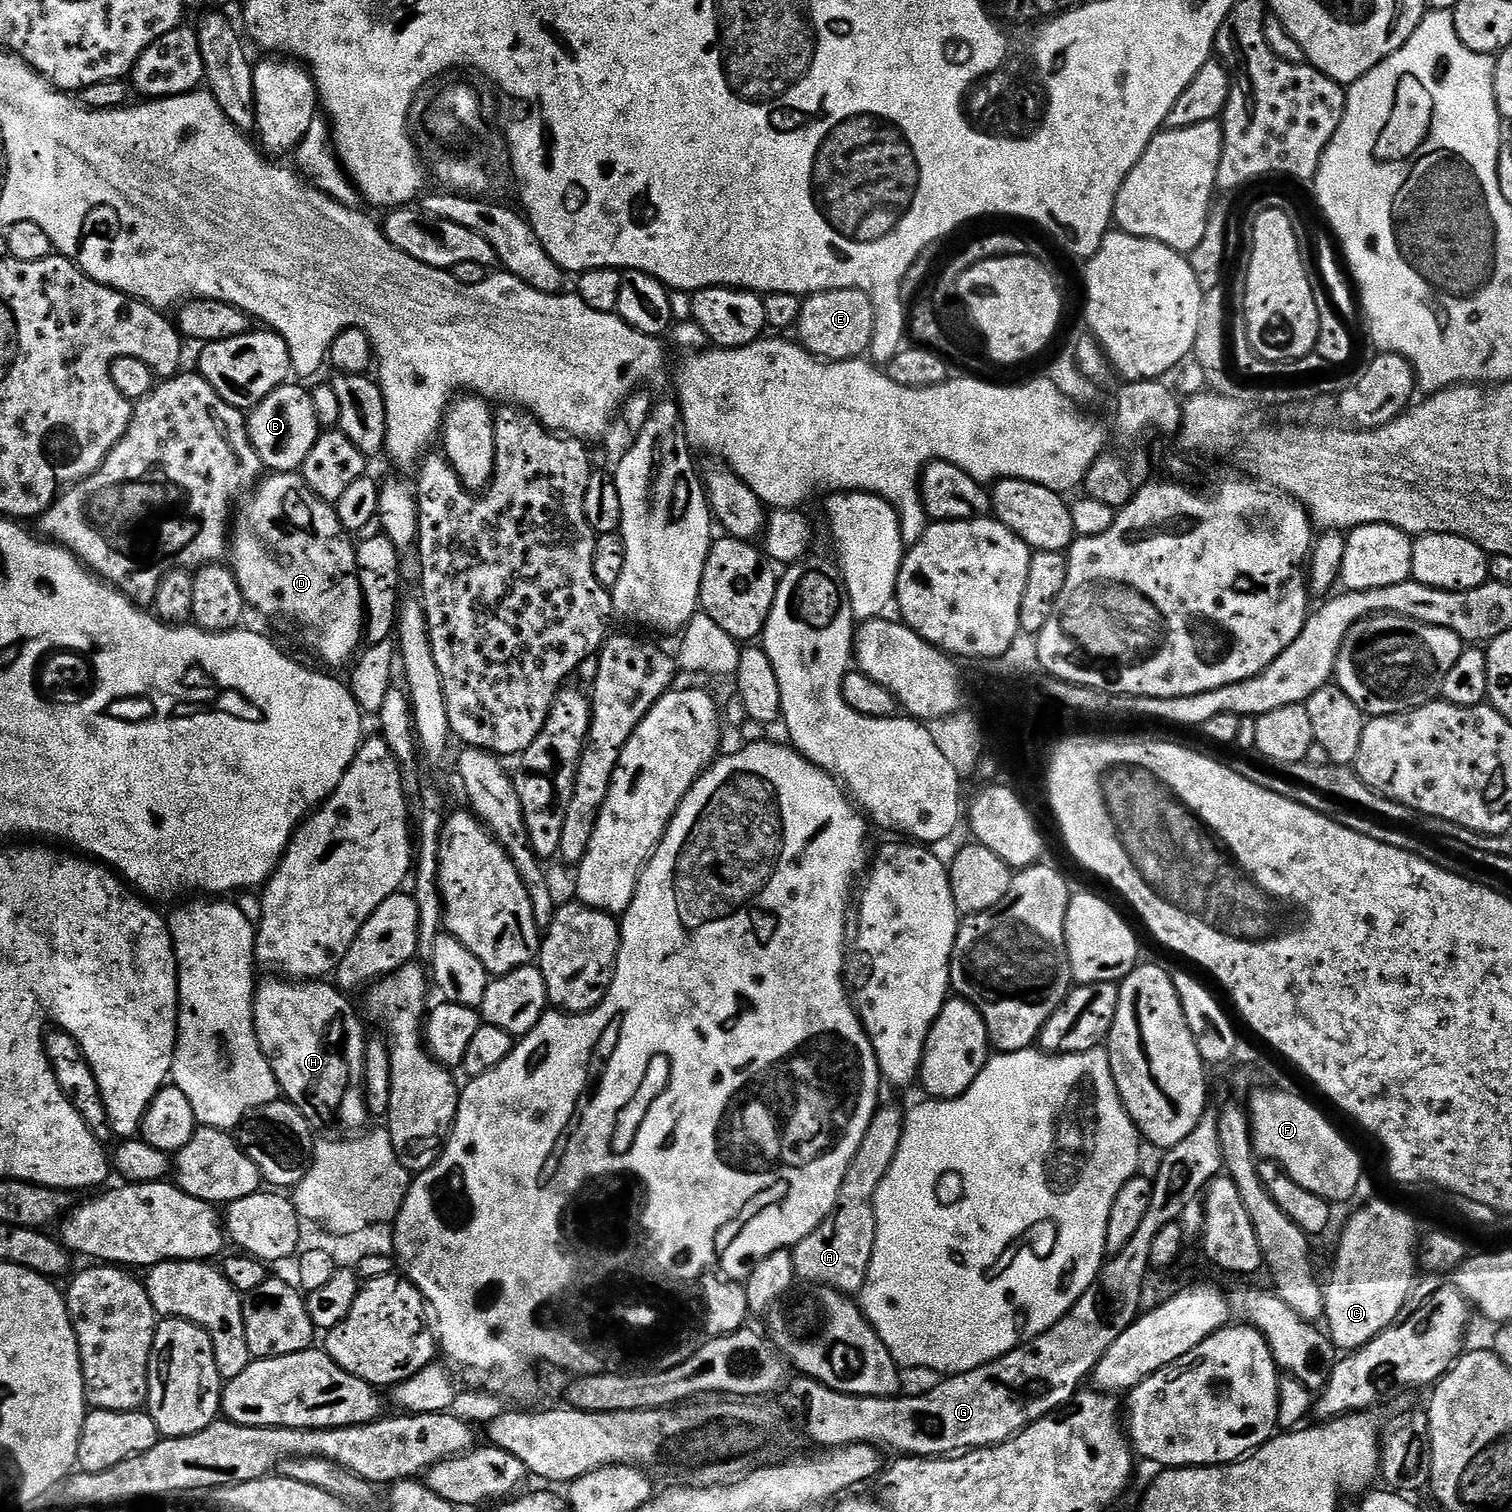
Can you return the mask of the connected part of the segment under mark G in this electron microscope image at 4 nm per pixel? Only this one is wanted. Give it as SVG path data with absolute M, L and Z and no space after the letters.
M1206 1112L1202 1119L1199 1120L1198 1126L1194 1128L1178 1144L1170 1149L1167 1149L1161 1156L1163 1156L1156 1176L1152 1180L1152 1197L1150 1198L1150 1206L1146 1209L1146 1215L1142 1218L1142 1223L1138 1225L1138 1230L1131 1236L1130 1242L1126 1242L1126 1246L1122 1246L1122 1250L1111 1253L1105 1259L1104 1265L1100 1268L1100 1273L1096 1276L1096 1281L1091 1284L1089 1288L1082 1294L1082 1298L1078 1298L1076 1305L1060 1319L1053 1328L1047 1328L1041 1336L1036 1336L1033 1340L1027 1341L1014 1349L1012 1352L1006 1353L1004 1356L998 1357L996 1360L991 1360L988 1364L978 1366L969 1372L959 1372L957 1376L950 1376L941 1379L941 1384L937 1388L932 1388L929 1392L924 1392L921 1396L904 1396L905 1394L897 1395L895 1398L887 1396L855 1396L854 1394L842 1394L833 1388L827 1388L824 1384L818 1383L817 1380L811 1380L808 1376L797 1375L796 1381L792 1384L792 1408L798 1415L804 1419L804 1428L808 1431L808 1436L814 1443L820 1444L821 1449L827 1450L830 1448L844 1448L847 1444L871 1444L879 1446L881 1449L893 1448L896 1454L907 1454L912 1458L944 1458L949 1454L959 1453L961 1450L975 1450L978 1448L990 1448L994 1444L1000 1444L1003 1440L1009 1440L1011 1436L1021 1432L1023 1428L1033 1424L1035 1420L1041 1420L1043 1416L1050 1416L1053 1412L1063 1409L1065 1405L1071 1401L1072 1397L1077 1392L1081 1391L1083 1380L1086 1380L1102 1358L1102 1354L1106 1354L1106 1350L1114 1344L1118 1334L1122 1334L1122 1330L1126 1330L1136 1321L1140 1308L1140 1295L1144 1292L1144 1283L1148 1280L1148 1272L1150 1273L1150 1265L1148 1262L1148 1251L1150 1250L1150 1242L1154 1242L1154 1234L1158 1234L1158 1230L1162 1230L1162 1226L1170 1226L1177 1223L1181 1219L1180 1215L1188 1208L1188 1203L1192 1199L1199 1197L1204 1188L1207 1187L1209 1181L1213 1177L1219 1175L1223 1169L1221 1152L1219 1150L1218 1134L1217 1134L1217 1115L1212 1112Z

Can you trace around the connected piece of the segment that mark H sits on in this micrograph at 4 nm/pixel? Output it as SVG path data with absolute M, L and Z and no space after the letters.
M292 978L272 979L276 980L261 979L257 983L252 1013L262 1054L266 1054L270 1070L274 1070L274 1078L278 1078L281 1093L291 1104L298 1106L309 1124L317 1129L341 1128L344 1131L341 1133L344 1134L363 1129L363 1124L370 1120L364 1097L366 1035L364 1036L364 1028L356 1017L355 1006L348 1001L351 999L335 983L324 984L328 982L320 978L303 982Z

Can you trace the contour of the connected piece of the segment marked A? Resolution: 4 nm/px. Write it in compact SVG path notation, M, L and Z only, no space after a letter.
M881 1103L872 1116L870 1126L866 1126L866 1134L862 1138L862 1146L854 1154L850 1166L846 1170L846 1178L842 1178L842 1186L838 1190L836 1205L833 1206L831 1214L821 1222L802 1242L798 1242L791 1249L792 1268L797 1277L808 1286L823 1286L832 1288L835 1292L845 1294L859 1293L864 1286L864 1279L870 1266L870 1258L874 1250L874 1238L876 1237L876 1191L890 1166L894 1162L894 1154L900 1145L900 1138L904 1133L905 1109L896 1104Z

